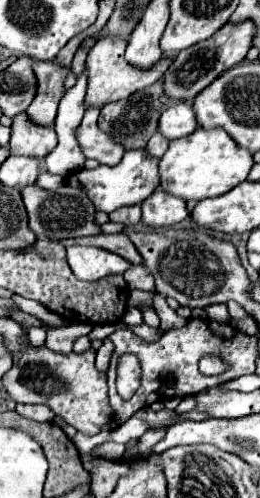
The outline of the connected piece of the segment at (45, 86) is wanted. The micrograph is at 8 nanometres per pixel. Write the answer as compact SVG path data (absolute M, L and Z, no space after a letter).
M54 61L34 63L32 71L36 75L36 97L28 107L30 119L42 125L54 125L60 97L64 95L64 77L66 69L60 69Z

